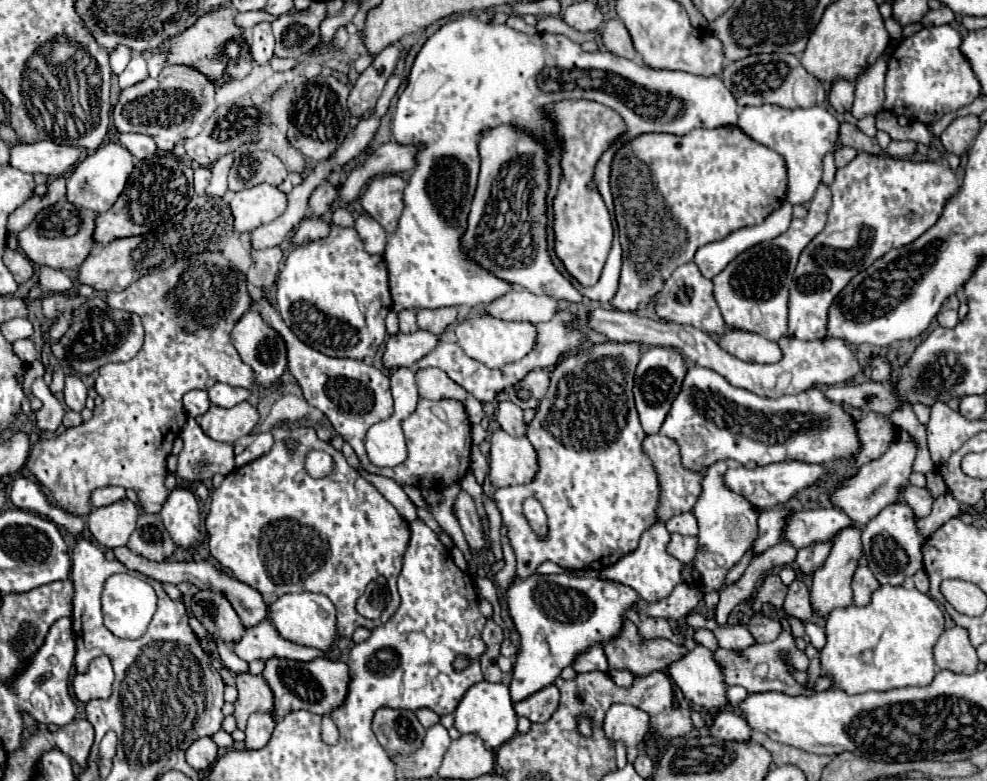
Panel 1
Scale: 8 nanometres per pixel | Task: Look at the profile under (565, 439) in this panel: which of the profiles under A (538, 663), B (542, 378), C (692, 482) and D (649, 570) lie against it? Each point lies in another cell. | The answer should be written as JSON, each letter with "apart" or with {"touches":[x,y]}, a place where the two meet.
{"A":{"touches":[525,578]},"B":{"touches":[547,390]},"C":{"touches":[657,477]},"D":{"touches":[632,550]}}

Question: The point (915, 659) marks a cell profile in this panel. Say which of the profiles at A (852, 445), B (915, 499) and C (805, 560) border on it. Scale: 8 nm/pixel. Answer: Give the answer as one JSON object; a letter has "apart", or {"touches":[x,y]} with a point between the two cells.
{"A":"apart","B":"apart","C":"apart"}

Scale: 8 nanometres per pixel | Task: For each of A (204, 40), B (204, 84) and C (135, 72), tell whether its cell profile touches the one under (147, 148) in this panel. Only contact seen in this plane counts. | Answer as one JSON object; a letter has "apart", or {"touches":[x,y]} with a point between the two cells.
{"A":"apart","B":{"touches":[143,134]},"C":"apart"}

